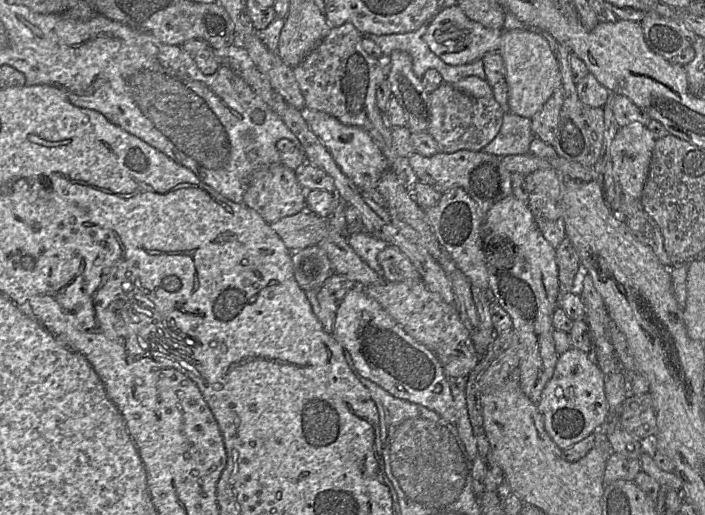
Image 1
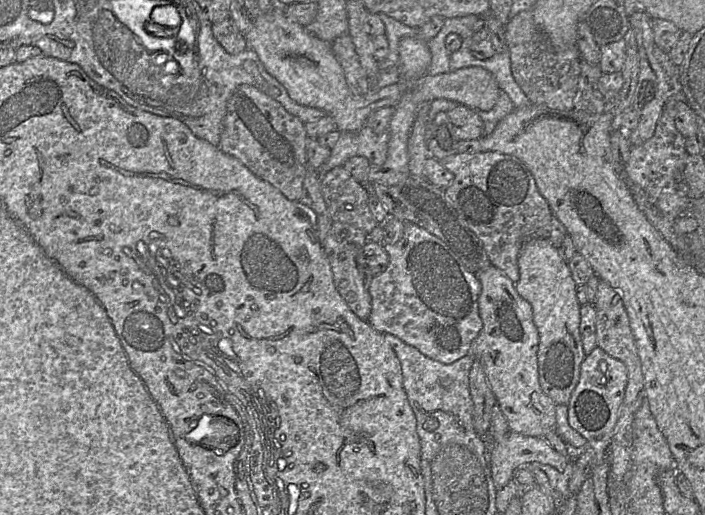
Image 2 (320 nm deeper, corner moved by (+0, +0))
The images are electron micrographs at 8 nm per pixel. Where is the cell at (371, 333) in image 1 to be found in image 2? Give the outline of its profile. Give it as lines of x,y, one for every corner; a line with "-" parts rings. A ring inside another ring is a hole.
509,432
504,439
490,442
489,466
496,490
503,488
522,464
547,464
563,471
571,459
555,451
542,437

